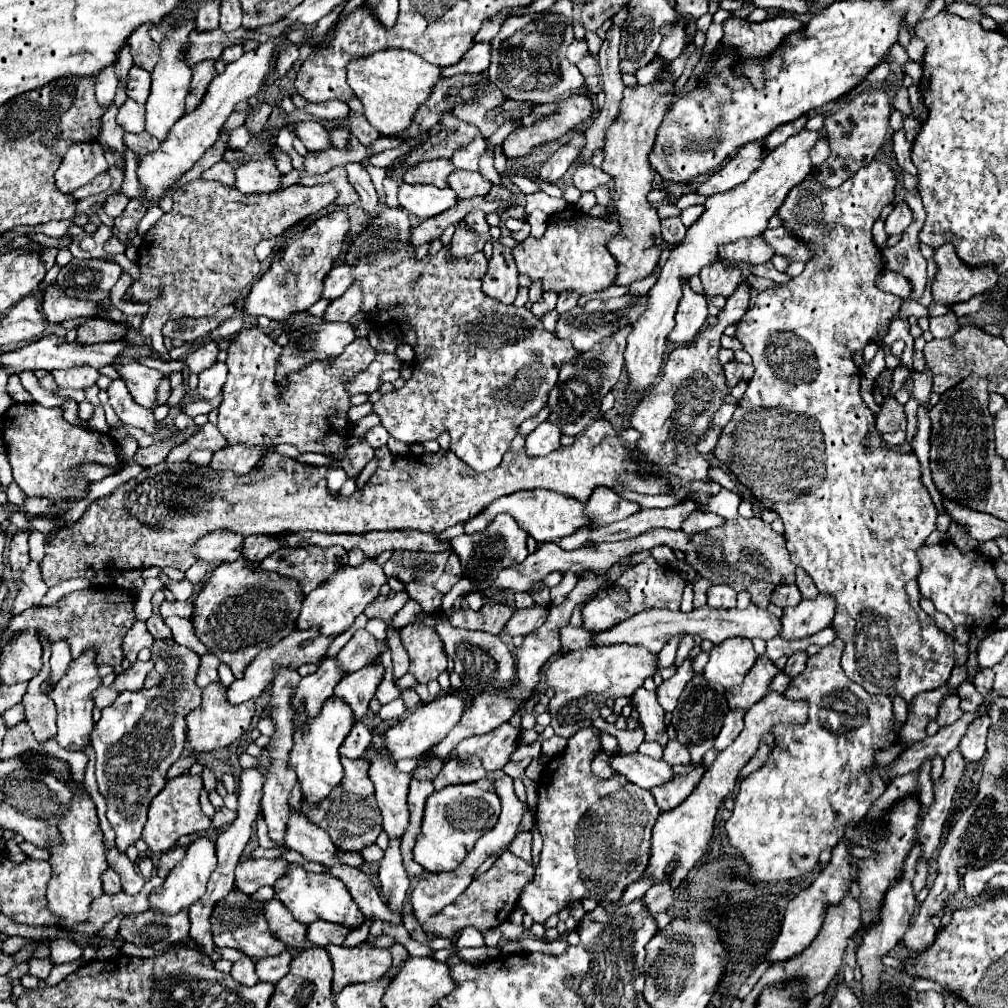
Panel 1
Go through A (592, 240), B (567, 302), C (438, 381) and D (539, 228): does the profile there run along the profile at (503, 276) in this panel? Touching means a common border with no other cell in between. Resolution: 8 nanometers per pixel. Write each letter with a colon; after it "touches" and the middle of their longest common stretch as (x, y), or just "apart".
A: touches (514, 261)
B: apart
C: touches (488, 296)
D: apart

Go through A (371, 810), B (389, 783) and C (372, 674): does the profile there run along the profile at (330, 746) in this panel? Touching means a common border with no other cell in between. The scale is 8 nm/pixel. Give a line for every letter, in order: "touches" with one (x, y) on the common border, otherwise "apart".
A: touches (332, 790)
B: apart
C: touches (345, 704)

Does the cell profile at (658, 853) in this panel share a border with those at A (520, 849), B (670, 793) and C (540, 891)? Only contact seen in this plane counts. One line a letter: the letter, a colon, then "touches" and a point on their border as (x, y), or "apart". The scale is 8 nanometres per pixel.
A: apart
B: touches (687, 797)
C: touches (649, 845)

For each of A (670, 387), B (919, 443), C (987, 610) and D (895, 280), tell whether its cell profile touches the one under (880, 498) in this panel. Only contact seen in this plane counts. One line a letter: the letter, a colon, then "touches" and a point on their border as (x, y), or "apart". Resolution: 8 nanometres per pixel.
A: touches (744, 313)
B: touches (923, 481)
C: touches (919, 569)
D: touches (885, 291)

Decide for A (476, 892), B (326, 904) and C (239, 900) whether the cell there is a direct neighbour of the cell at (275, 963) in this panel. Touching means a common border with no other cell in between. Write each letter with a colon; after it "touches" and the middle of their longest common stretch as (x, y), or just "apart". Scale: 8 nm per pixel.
A: apart
B: apart
C: touches (271, 955)

